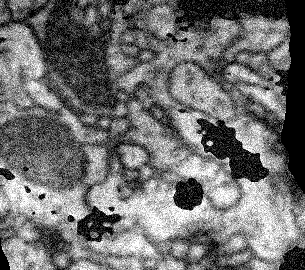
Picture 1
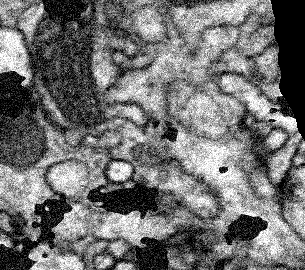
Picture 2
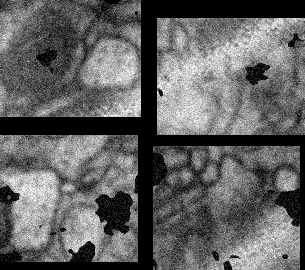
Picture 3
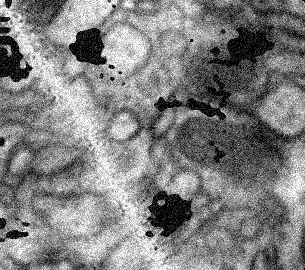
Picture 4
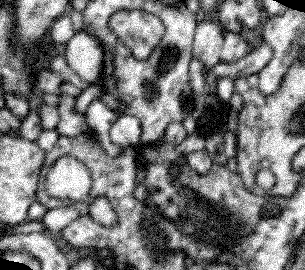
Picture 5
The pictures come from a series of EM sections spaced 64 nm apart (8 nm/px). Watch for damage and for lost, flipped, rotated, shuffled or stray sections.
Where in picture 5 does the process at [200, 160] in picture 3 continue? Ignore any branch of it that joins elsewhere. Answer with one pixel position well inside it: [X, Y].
[30, 131]

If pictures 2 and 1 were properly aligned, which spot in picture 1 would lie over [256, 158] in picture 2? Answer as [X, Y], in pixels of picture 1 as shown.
[273, 150]

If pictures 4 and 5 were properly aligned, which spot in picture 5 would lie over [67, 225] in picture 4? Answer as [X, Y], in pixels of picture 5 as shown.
[147, 20]

